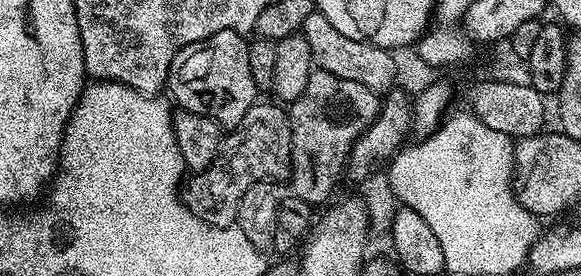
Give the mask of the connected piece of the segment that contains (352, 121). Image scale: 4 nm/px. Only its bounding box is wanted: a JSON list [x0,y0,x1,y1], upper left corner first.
[290,69,381,208]

